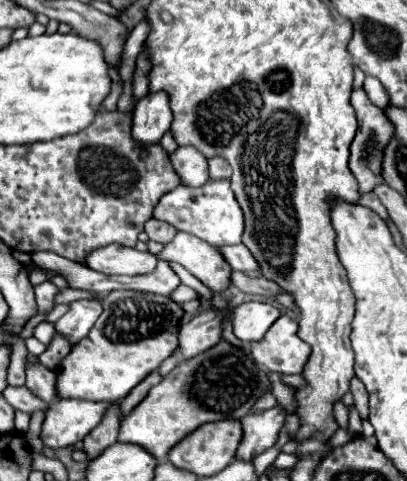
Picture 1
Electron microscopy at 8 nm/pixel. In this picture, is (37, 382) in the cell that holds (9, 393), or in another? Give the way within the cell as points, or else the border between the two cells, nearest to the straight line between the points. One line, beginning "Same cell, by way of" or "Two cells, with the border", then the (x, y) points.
Two cells, with the border (25, 385), (29, 388), (29, 391), (36, 393), (36, 396), (39, 396), (42, 400), (51, 403)

